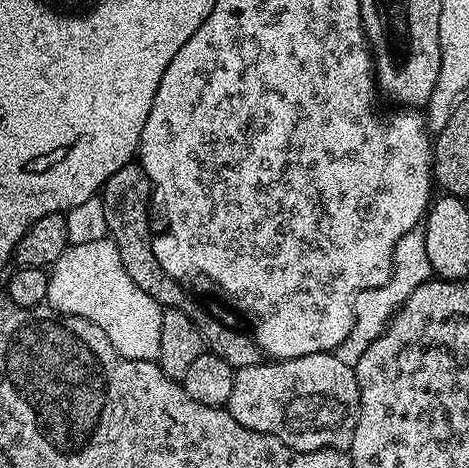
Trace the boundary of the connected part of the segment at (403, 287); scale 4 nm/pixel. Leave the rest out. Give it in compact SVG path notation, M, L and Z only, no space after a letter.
M417 228L406 232L394 248L390 280L378 288L363 290L357 296L356 322L352 325L350 336L346 336L346 340L342 340L342 344L336 346L334 353L338 356L338 360L342 360L342 364L355 368L358 360L362 360L362 352L366 352L366 348L370 348L370 344L374 344L374 340L378 340L378 336L382 336L382 332L388 327L388 321L399 312L402 304L406 304L410 292L414 292L414 288L418 288L418 284L429 281L432 277L432 265L426 256L423 229Z

